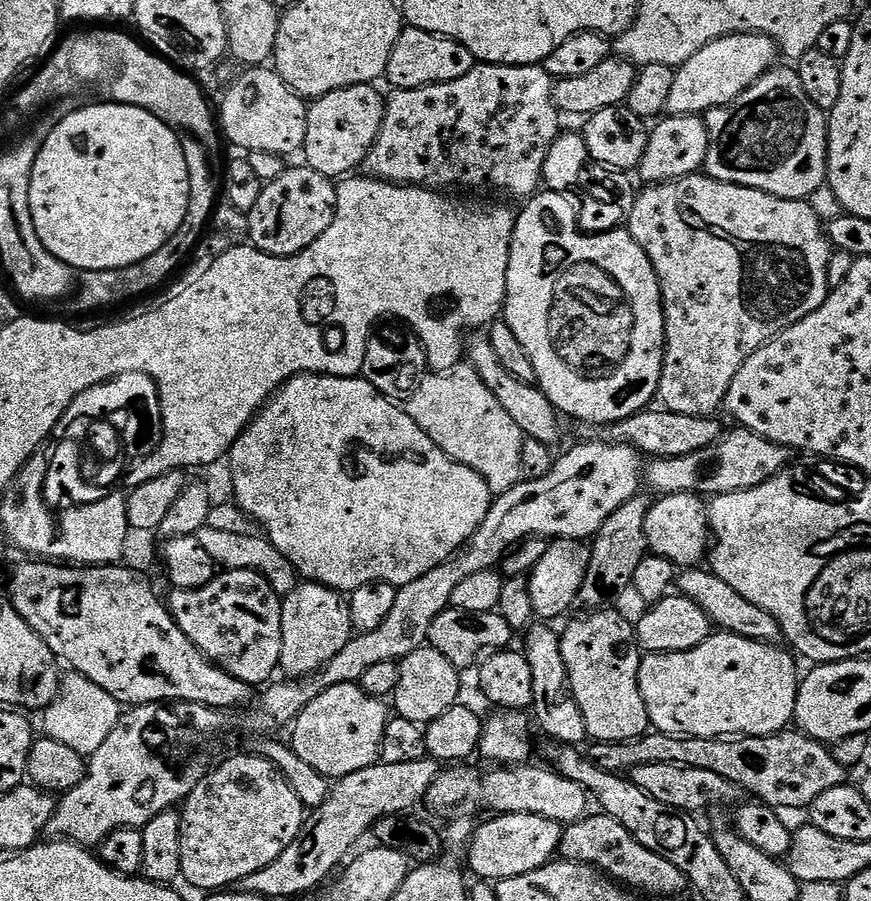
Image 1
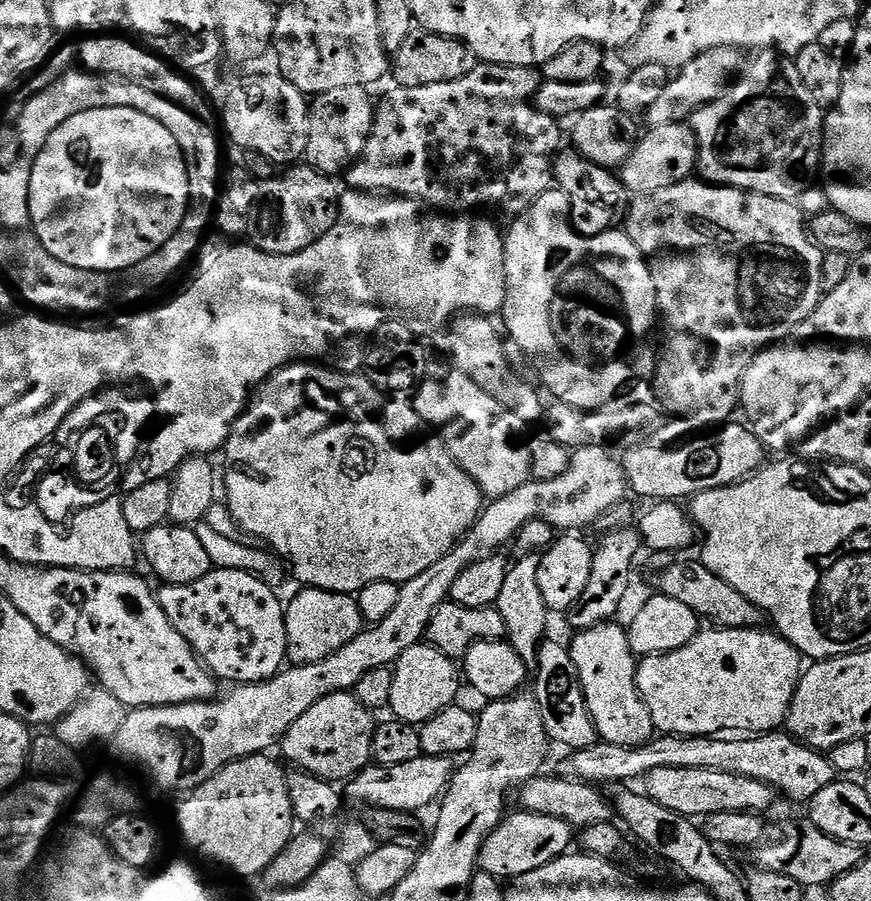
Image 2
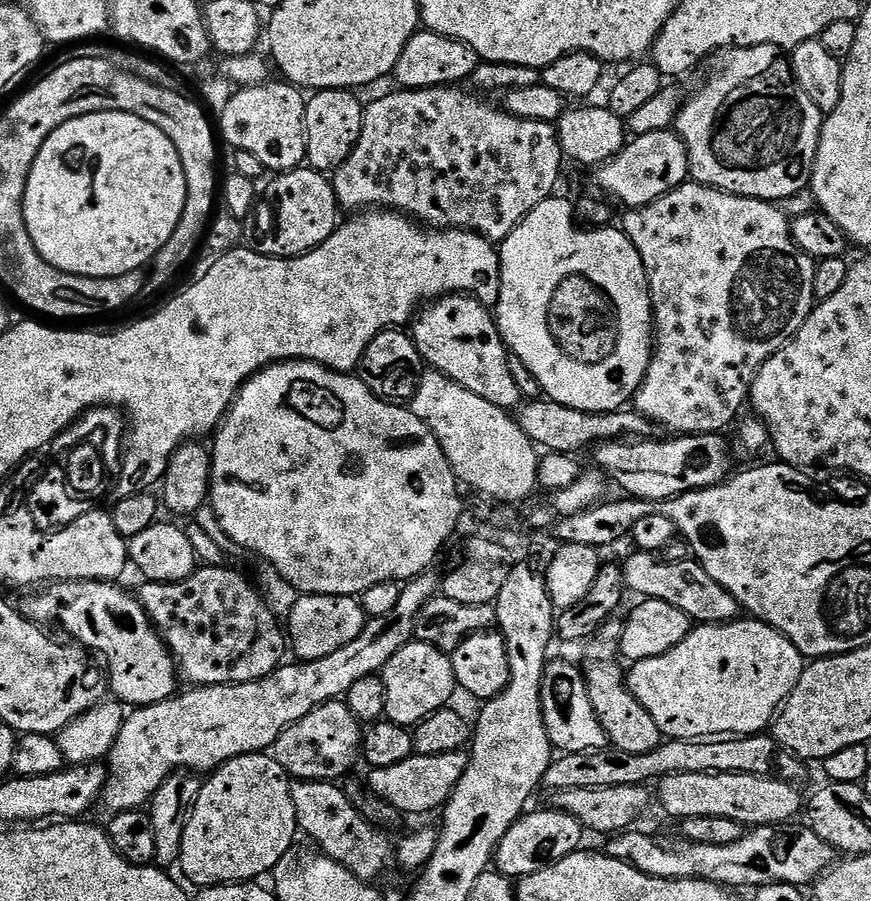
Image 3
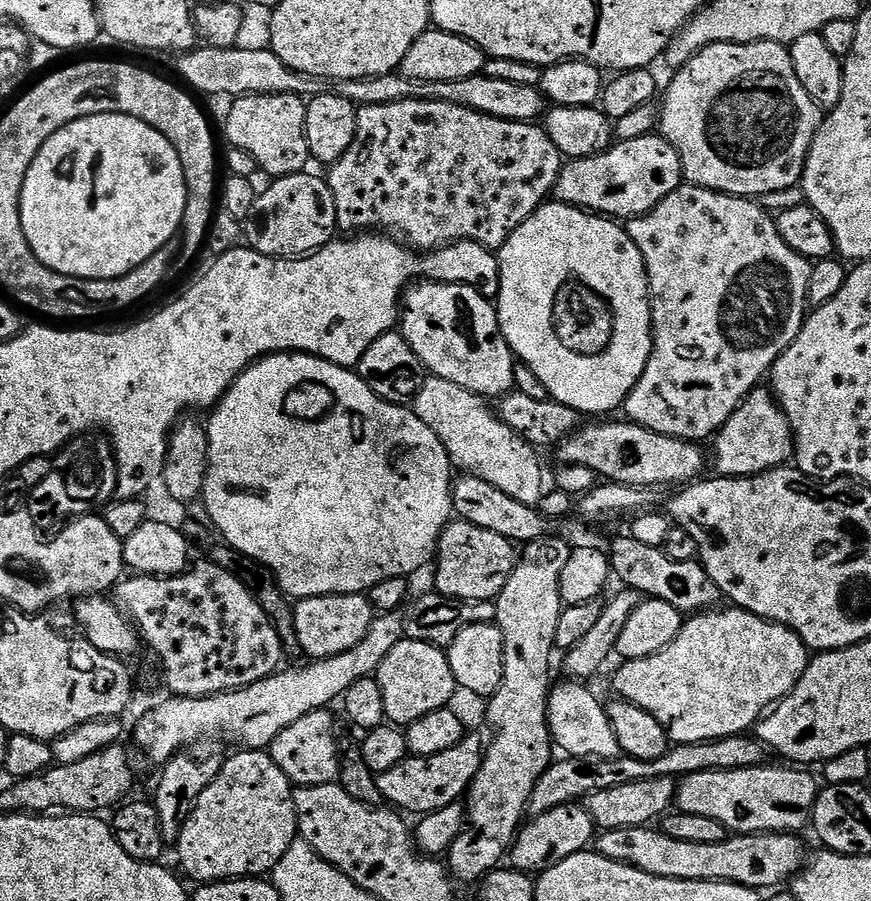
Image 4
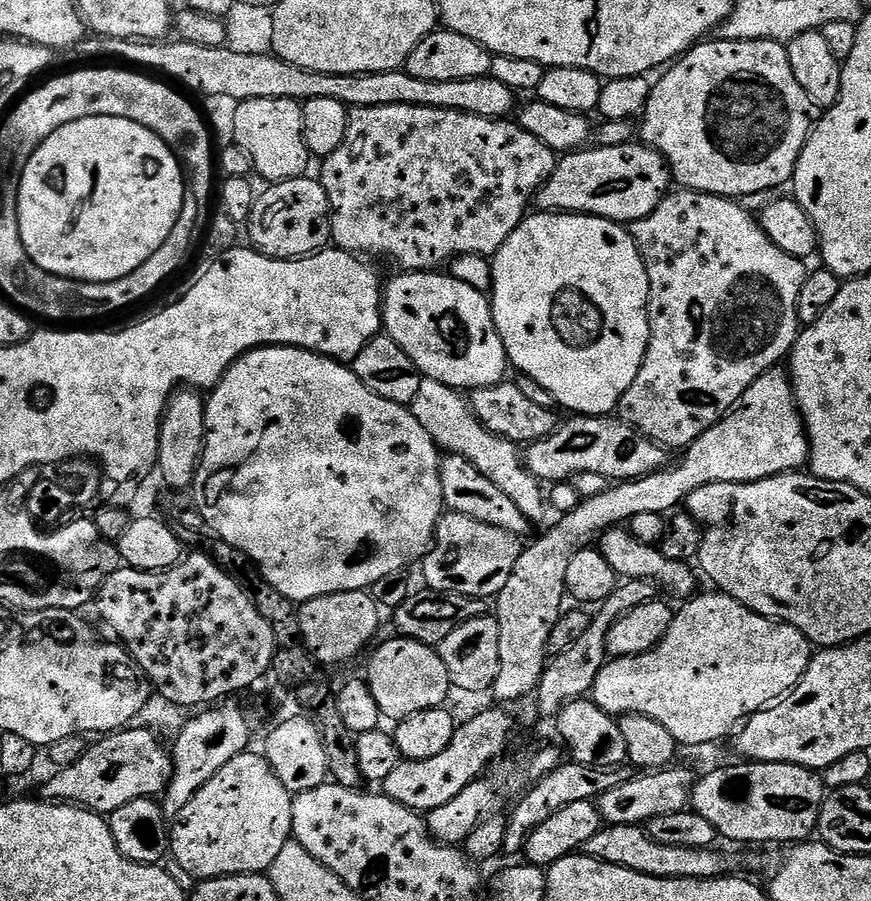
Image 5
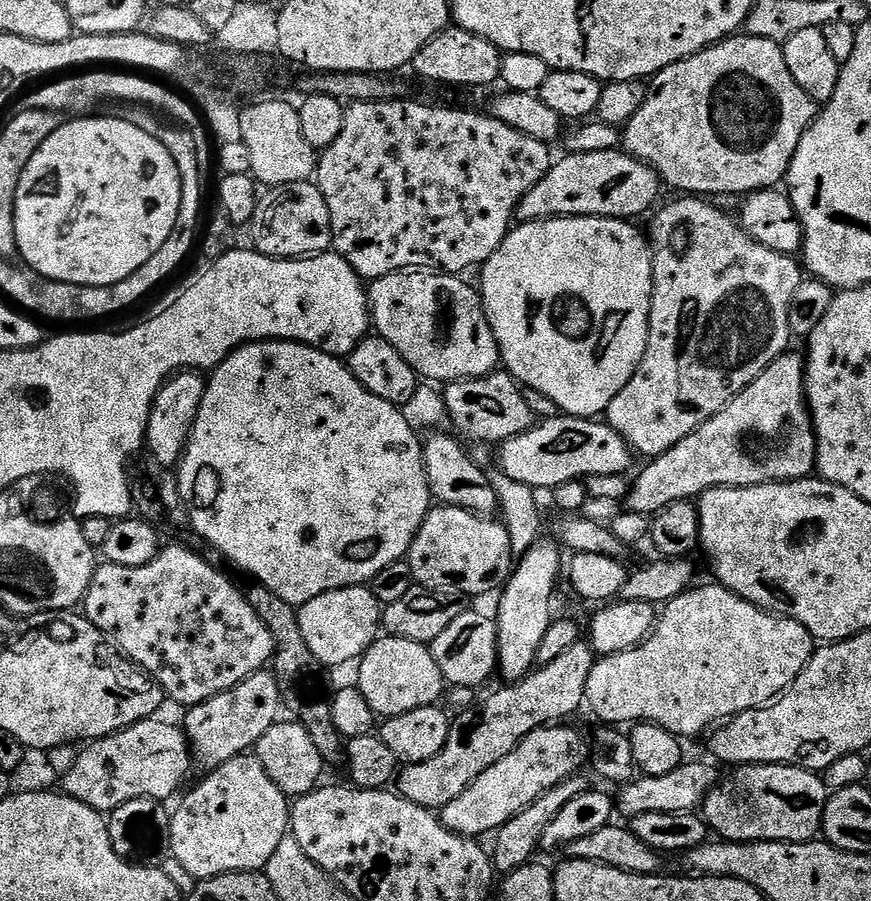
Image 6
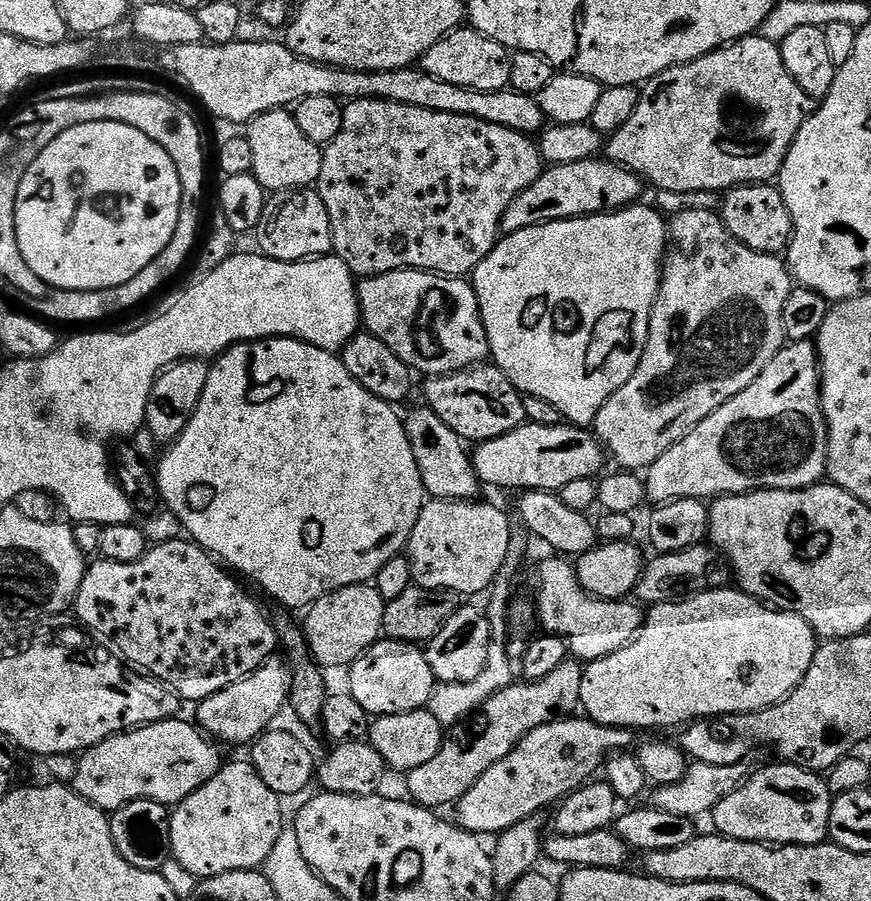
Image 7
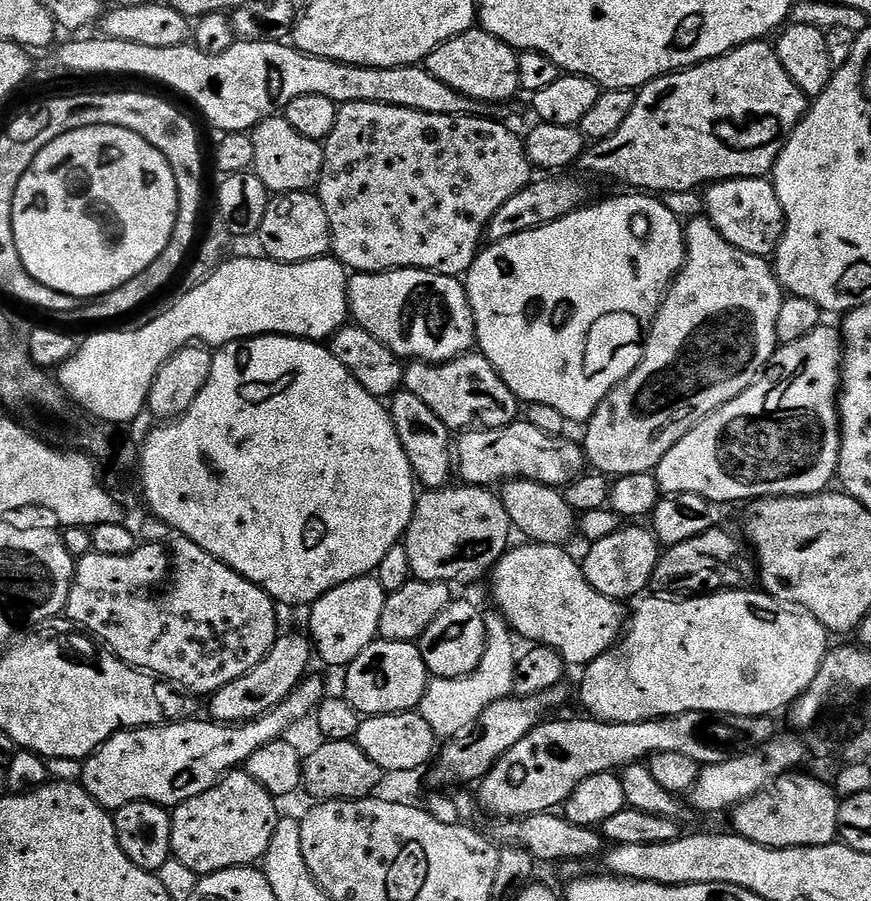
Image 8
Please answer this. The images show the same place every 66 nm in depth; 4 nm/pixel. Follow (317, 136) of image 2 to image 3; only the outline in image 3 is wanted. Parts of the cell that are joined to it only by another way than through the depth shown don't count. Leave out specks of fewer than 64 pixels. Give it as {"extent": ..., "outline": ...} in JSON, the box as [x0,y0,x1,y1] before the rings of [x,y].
{"extent":[304,88,365,174],"outline":[[[322,88],[307,97],[304,106],[304,137],[306,138],[306,164],[317,172],[331,174],[350,158],[362,134],[365,105],[355,91],[347,88]]]}

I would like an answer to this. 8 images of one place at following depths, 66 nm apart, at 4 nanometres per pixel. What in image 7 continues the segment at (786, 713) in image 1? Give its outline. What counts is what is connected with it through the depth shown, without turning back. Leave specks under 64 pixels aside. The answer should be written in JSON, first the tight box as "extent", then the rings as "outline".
{"extent":[580,587,818,730],"outline":[[[713,587],[707,592],[698,592],[666,604],[653,604],[647,609],[646,619],[640,632],[634,640],[622,650],[614,650],[606,658],[587,661],[583,665],[582,674],[582,698],[580,708],[583,715],[607,728],[626,728],[637,730],[636,728],[676,728],[687,726],[693,720],[701,718],[719,718],[722,716],[735,716],[737,712],[761,712],[763,708],[772,708],[775,704],[785,700],[791,692],[799,686],[802,678],[806,678],[806,670],[810,670],[810,662],[814,662],[814,654],[818,647],[818,637],[816,632],[802,618],[793,612],[781,612],[769,605],[763,604],[760,600],[755,600],[753,596],[748,596],[743,590],[732,588]]]}

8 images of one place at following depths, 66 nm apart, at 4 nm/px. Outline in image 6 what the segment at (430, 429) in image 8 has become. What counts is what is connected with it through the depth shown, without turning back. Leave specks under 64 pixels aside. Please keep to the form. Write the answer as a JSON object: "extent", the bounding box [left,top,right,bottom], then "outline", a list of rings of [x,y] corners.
{"extent":[423,430,497,517],"outline":[[[440,430],[429,440],[423,441],[424,465],[426,478],[430,482],[432,499],[437,505],[450,508],[461,508],[467,512],[477,512],[479,516],[491,517],[497,511],[496,488],[491,479],[472,461],[472,456],[459,444],[459,439],[454,440],[447,436],[447,431]]]}

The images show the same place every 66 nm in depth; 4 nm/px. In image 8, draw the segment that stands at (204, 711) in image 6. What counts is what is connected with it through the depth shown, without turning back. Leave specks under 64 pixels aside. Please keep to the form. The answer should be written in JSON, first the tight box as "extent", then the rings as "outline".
{"extent":[211,632,314,722],"outline":[[[296,632],[290,633],[289,636],[277,635],[266,658],[262,658],[262,662],[258,662],[252,672],[247,672],[242,678],[212,693],[211,719],[216,722],[245,722],[265,716],[270,709],[277,708],[293,690],[299,688],[301,680],[309,675],[308,663],[311,660],[314,660],[314,649],[307,635],[299,636]]]}

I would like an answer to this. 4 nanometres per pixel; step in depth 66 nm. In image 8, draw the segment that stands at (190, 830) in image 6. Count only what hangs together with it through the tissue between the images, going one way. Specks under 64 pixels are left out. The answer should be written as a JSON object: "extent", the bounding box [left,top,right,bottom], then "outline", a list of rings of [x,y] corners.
{"extent":[171,770,278,877],"outline":[[[247,770],[229,772],[210,790],[171,809],[172,855],[175,863],[178,862],[182,867],[196,872],[197,877],[202,877],[227,868],[243,868],[263,861],[266,850],[270,846],[270,838],[274,838],[278,819],[276,804],[278,804],[277,797],[270,795]]]}

